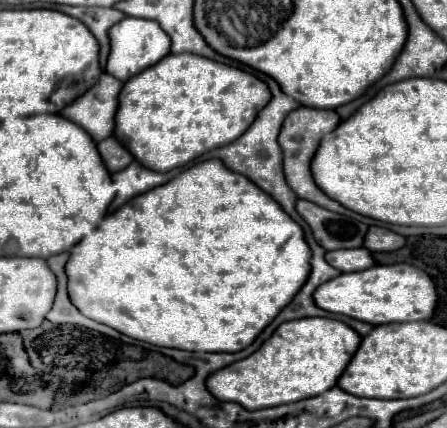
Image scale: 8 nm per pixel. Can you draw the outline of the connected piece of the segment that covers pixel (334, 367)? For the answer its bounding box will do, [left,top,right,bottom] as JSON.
[207,317,359,411]

